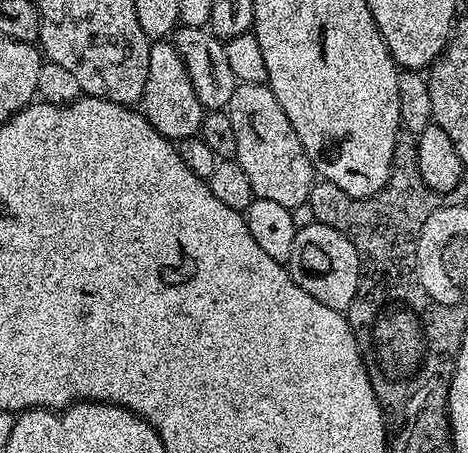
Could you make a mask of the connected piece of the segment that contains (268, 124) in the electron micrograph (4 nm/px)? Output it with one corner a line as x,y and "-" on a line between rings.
247,82
235,85
228,113
236,131
234,158
244,168
254,197
284,204
289,210
307,202
316,171
304,152
304,144
300,144
300,136
296,136
296,128
284,116
284,108
280,108
280,100
276,100
269,85

